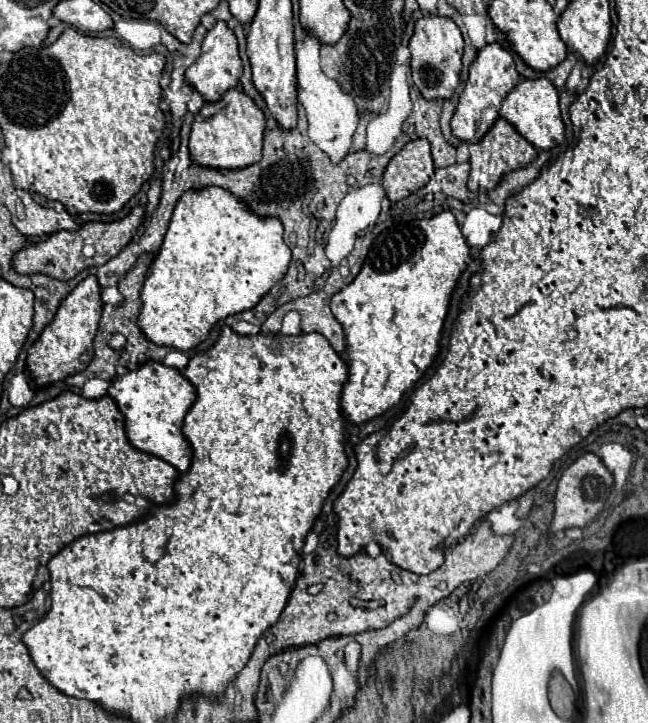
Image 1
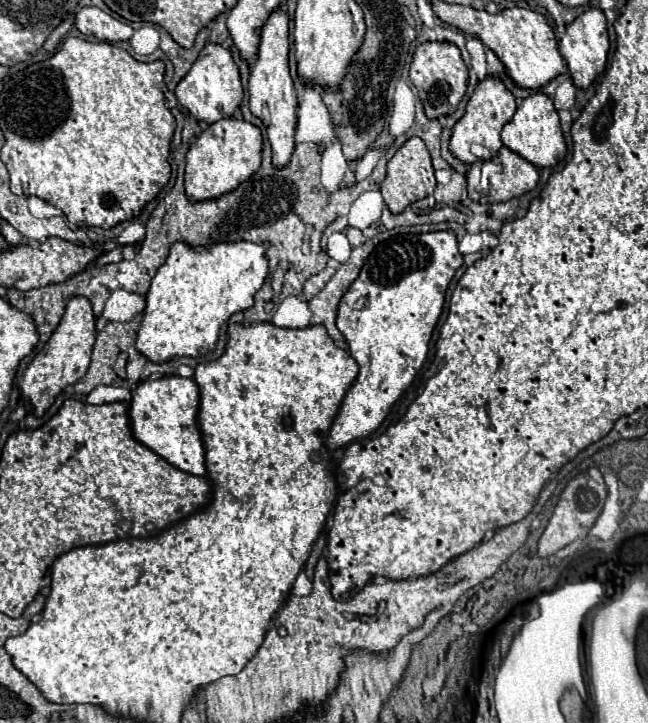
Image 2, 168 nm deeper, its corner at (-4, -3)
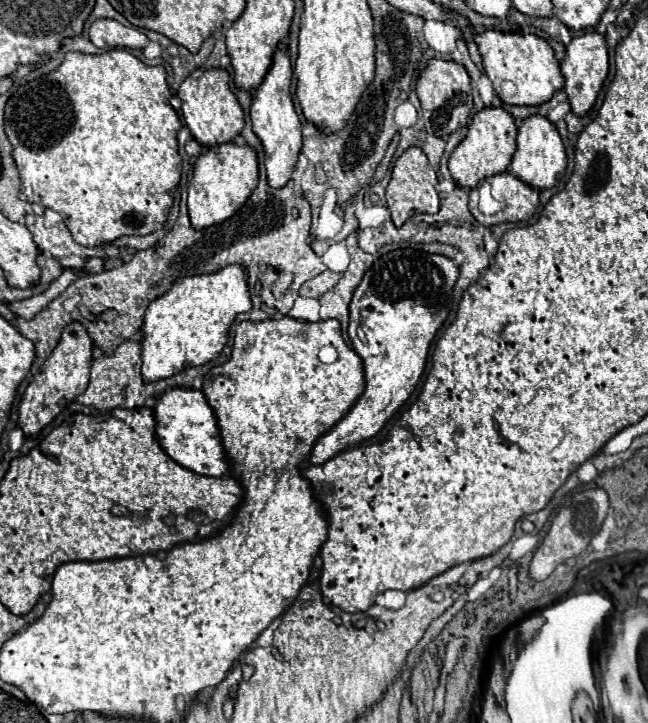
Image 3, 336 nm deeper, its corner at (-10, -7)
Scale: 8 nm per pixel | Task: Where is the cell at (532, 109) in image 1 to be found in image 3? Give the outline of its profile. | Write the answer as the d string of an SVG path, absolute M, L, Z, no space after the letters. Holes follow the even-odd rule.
M544 116L526 118L518 128L516 144L518 148L512 158L510 172L518 176L524 184L530 184L536 190L550 190L562 180L564 170L566 170L566 150L564 150L560 134L556 132L554 124L548 118Z

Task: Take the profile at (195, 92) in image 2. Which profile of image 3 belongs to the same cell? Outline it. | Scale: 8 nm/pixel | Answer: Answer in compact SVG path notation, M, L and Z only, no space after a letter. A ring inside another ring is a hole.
M194 70L178 88L178 96L182 98L182 114L190 134L202 146L218 146L232 142L244 128L244 114L230 90L230 76L226 70Z

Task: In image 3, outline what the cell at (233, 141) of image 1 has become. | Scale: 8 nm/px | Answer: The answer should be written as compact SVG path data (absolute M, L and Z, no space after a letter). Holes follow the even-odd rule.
M232 142L208 148L194 164L194 174L188 184L188 214L194 230L204 230L234 216L244 206L250 192L258 184L258 160L250 146L236 146Z

